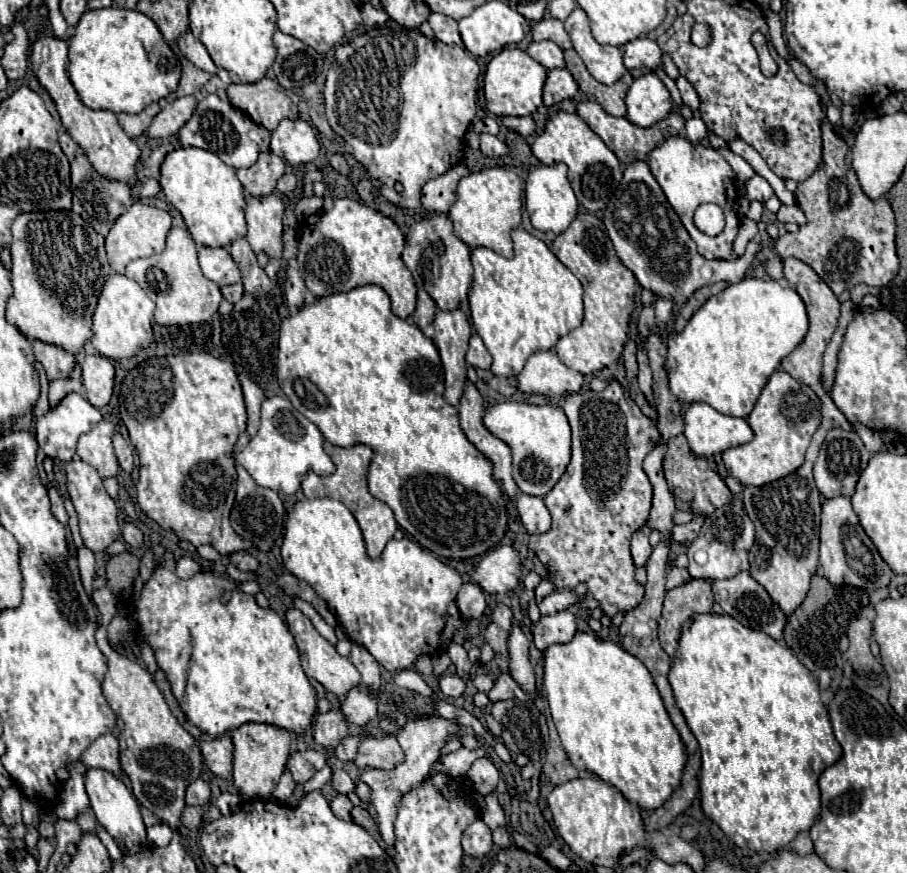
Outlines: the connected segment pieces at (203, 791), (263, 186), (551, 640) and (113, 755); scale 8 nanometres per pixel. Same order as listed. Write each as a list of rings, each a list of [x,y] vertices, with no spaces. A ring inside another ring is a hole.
[[[197,778],[195,782],[191,782],[187,786],[187,794],[185,794],[185,802],[189,806],[205,806],[211,798],[211,790],[209,790],[209,784],[201,778]]]
[[[261,152],[253,166],[237,170],[237,178],[251,196],[267,196],[275,190],[275,184],[283,172],[285,162],[281,158],[273,152]]]
[[[561,610],[557,614],[541,616],[533,626],[533,640],[537,650],[545,650],[551,644],[569,642],[577,630],[575,614],[571,610]]]
[[[103,734],[101,738],[97,738],[95,742],[91,742],[85,754],[81,754],[81,762],[87,768],[103,768],[113,774],[119,774],[121,766],[119,766],[117,738],[113,734]]]

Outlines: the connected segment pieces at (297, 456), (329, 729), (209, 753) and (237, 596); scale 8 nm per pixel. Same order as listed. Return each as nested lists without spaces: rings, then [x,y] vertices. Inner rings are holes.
[[[273,396],[261,404],[259,432],[241,452],[235,454],[235,462],[243,466],[259,486],[271,488],[277,494],[295,494],[307,470],[313,470],[319,476],[335,472],[335,464],[323,450],[323,434],[293,408],[287,396]]]
[[[319,716],[313,730],[313,740],[325,748],[335,748],[337,742],[348,734],[344,716]]]
[[[221,736],[221,738],[201,744],[201,754],[203,754],[207,768],[213,774],[217,774],[225,780],[231,780],[231,776],[233,776],[233,744],[231,744],[229,736]]]
[[[165,552],[165,560],[155,564],[151,578],[143,584],[141,596],[133,602],[133,606],[135,608],[131,610],[129,618],[133,620],[139,638],[155,652],[157,664],[167,674],[167,682],[171,684],[173,696],[177,698],[181,710],[201,732],[209,736],[221,736],[245,722],[267,722],[295,734],[305,732],[315,714],[315,690],[301,668],[299,652],[287,626],[271,608],[261,608],[255,602],[255,596],[237,590],[231,580],[213,572],[199,572],[189,580],[181,580],[175,574],[173,552]],[[223,590],[231,590],[229,604],[219,602],[219,594]],[[183,628],[187,628],[191,636],[191,654],[185,682],[183,676],[177,674],[177,670],[183,666],[183,638],[179,638],[179,642],[173,638],[173,644],[167,646],[167,630]],[[161,630],[165,632],[165,640],[159,640]]]

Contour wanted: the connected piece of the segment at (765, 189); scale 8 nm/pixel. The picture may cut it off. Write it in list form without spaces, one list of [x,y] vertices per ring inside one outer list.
[[[759,174],[751,176],[749,180],[745,180],[745,190],[747,190],[747,198],[749,200],[759,200],[765,202],[773,196],[773,190],[769,186],[769,182],[765,178],[761,178]]]

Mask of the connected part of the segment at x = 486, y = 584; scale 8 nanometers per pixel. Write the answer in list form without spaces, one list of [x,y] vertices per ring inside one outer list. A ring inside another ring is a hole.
[[[499,544],[489,550],[473,570],[473,582],[489,594],[505,594],[519,584],[521,560],[511,546]]]

